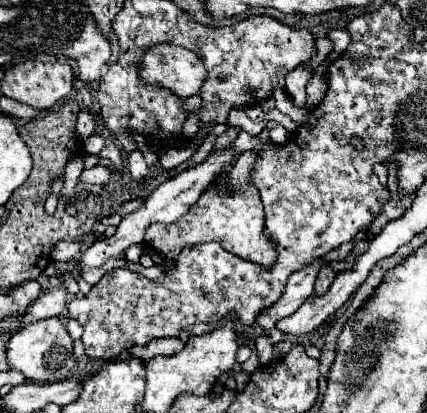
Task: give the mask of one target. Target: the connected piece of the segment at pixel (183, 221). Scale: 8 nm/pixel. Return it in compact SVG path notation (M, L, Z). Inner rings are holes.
M245 151L239 155L239 161L235 167L225 173L219 179L219 187L207 189L201 197L199 203L191 207L187 215L183 215L177 223L173 225L149 225L145 231L145 243L149 249L155 253L167 257L167 259L177 259L187 245L199 245L207 241L217 241L223 245L225 251L247 259L255 261L263 267L271 267L277 259L277 243L265 233L265 211L259 199L259 191L253 185L249 171L253 163L253 153ZM225 189L225 191L221 191Z

